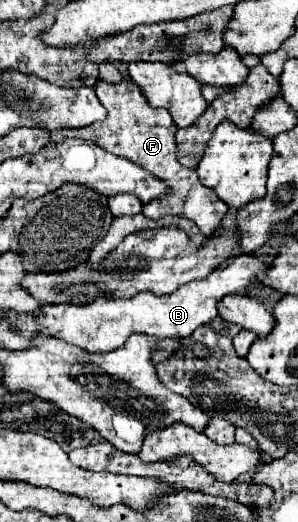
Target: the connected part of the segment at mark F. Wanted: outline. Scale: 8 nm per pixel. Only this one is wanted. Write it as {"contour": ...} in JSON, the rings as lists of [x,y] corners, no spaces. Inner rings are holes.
{"contour":[[[131,79],[121,81],[117,85],[107,83],[107,81],[97,81],[93,87],[95,87],[95,93],[97,93],[101,105],[109,113],[107,119],[101,123],[93,123],[89,127],[81,127],[81,129],[51,131],[51,141],[63,141],[67,137],[79,137],[85,141],[91,139],[101,149],[105,149],[113,155],[125,157],[125,159],[141,165],[143,169],[151,171],[155,177],[163,179],[171,187],[173,193],[159,199],[159,201],[151,201],[149,205],[143,205],[143,215],[149,219],[161,219],[165,215],[179,215],[179,217],[193,221],[205,237],[211,237],[219,229],[221,219],[225,217],[229,207],[209,187],[199,183],[195,169],[183,167],[177,161],[177,157],[175,157],[177,125],[173,125],[169,111],[167,109],[153,109]]]}

